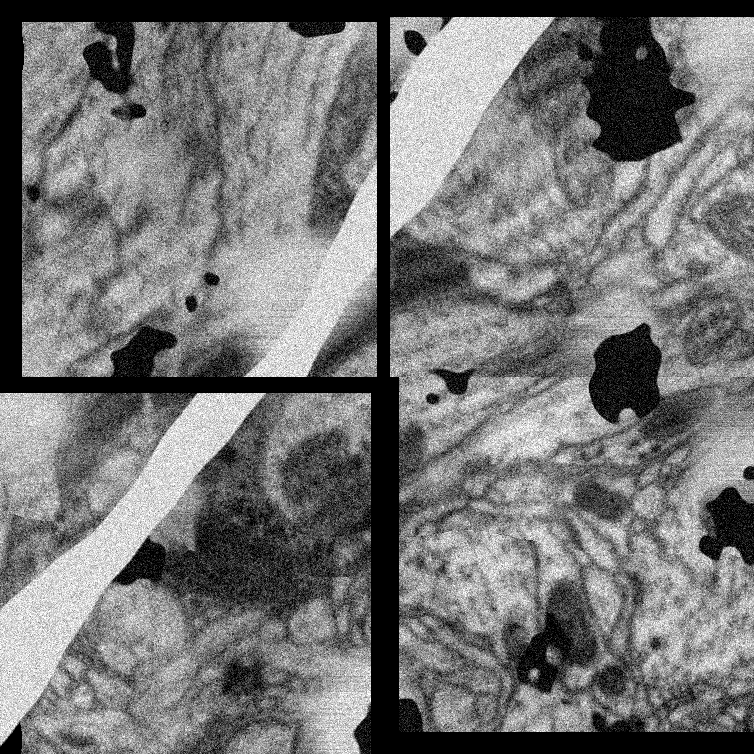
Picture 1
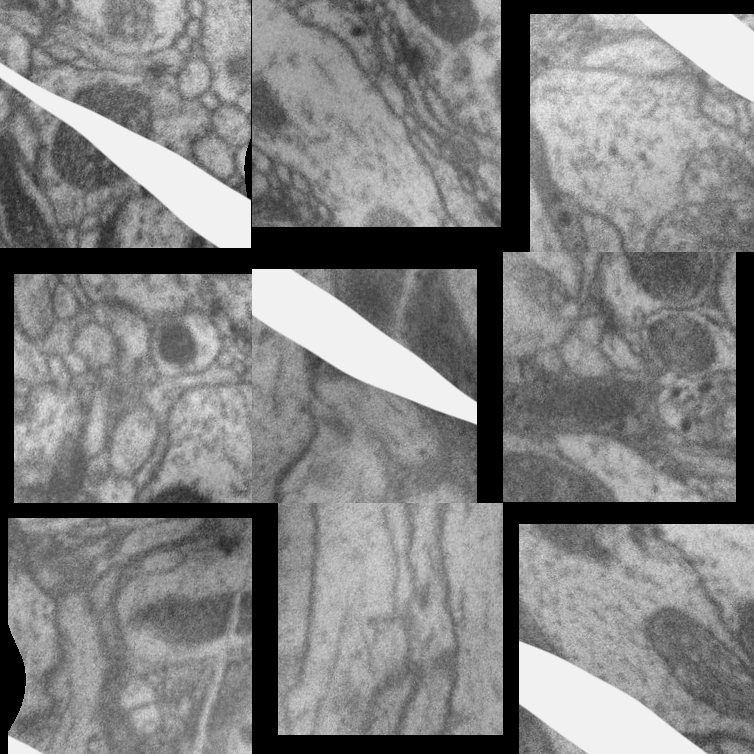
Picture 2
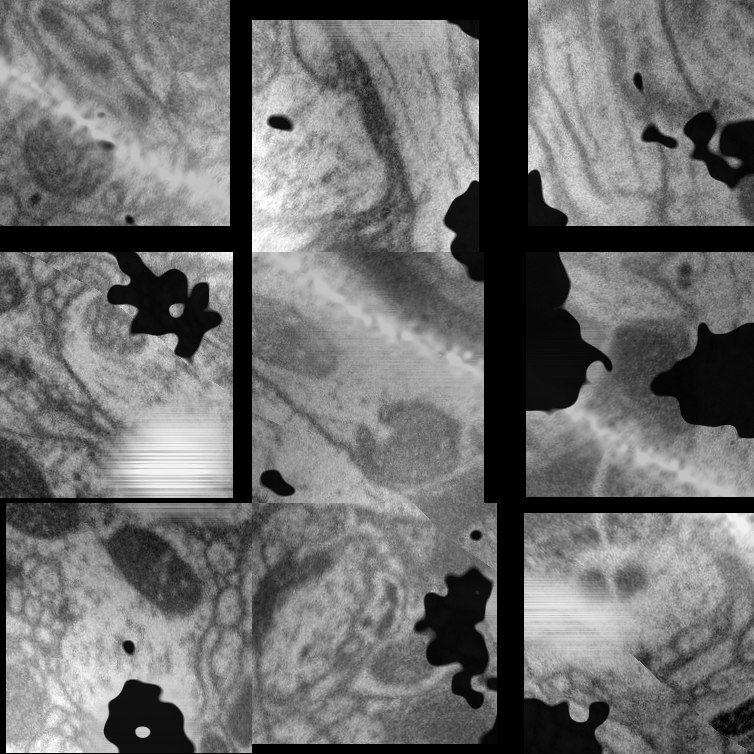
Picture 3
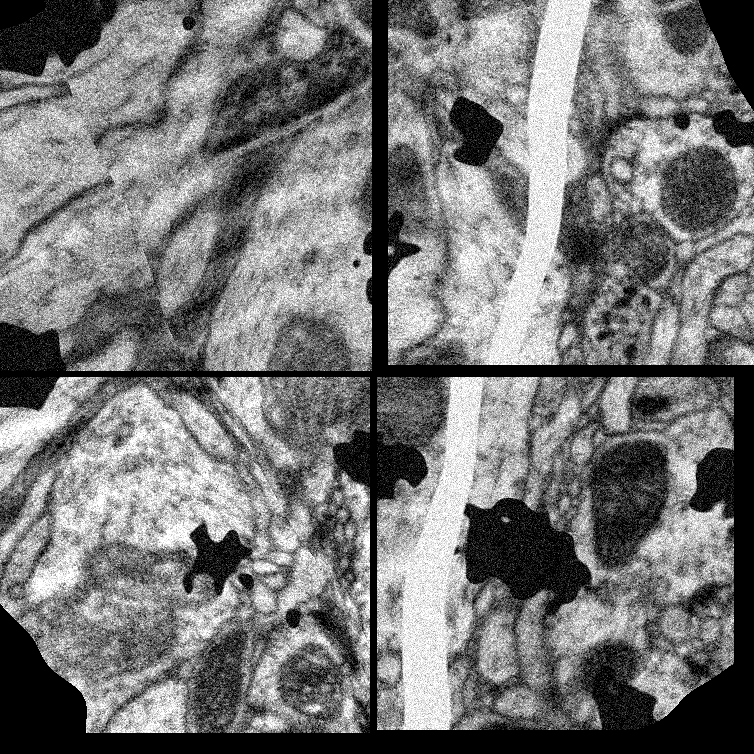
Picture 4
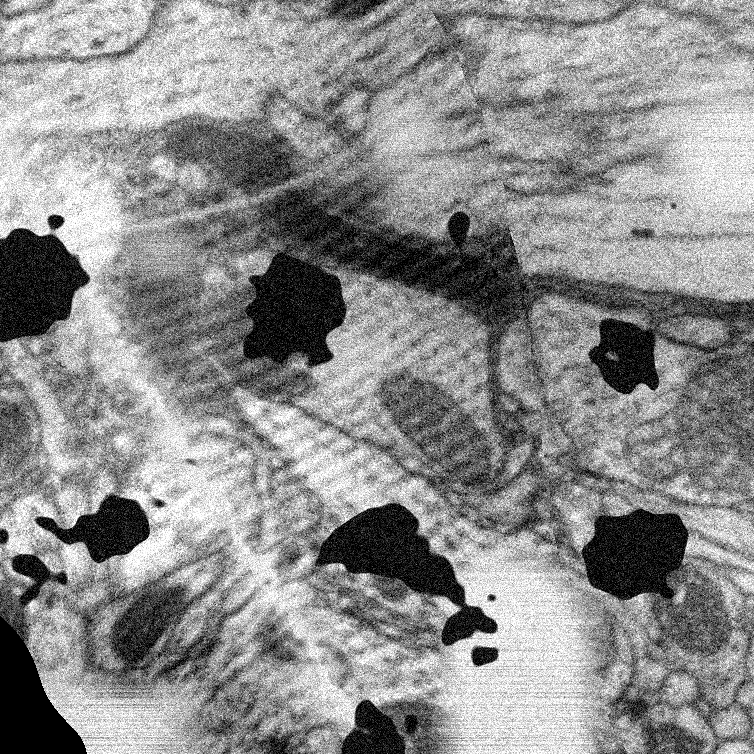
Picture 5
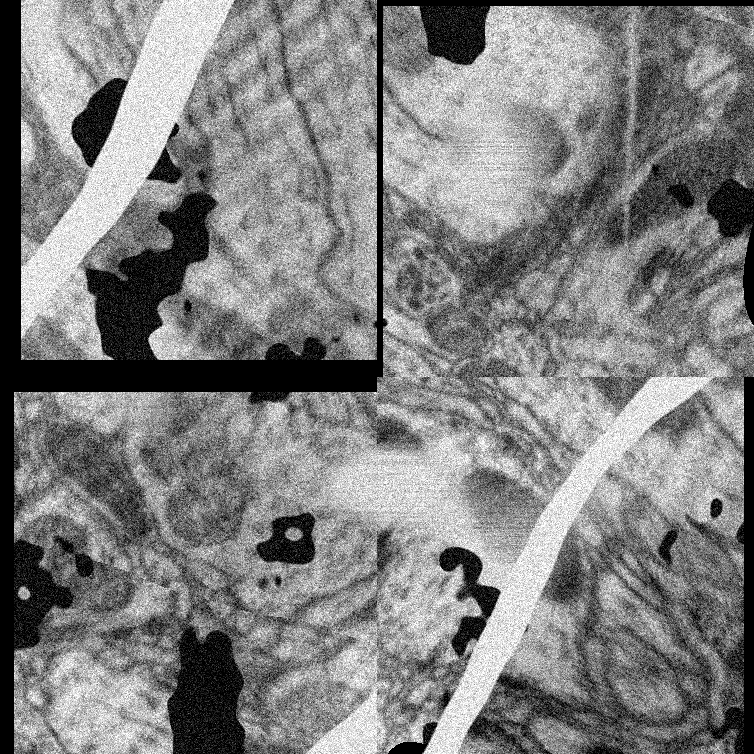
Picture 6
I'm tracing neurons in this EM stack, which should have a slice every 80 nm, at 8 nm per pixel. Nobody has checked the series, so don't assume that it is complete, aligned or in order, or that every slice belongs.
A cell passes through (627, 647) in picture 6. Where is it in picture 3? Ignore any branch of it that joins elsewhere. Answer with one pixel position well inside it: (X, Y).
(224, 662)

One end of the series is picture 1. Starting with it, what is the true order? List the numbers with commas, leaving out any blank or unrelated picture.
1, 5, 3, 2, 6, 4

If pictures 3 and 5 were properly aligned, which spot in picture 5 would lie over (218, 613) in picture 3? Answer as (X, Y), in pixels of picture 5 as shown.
(237, 594)

